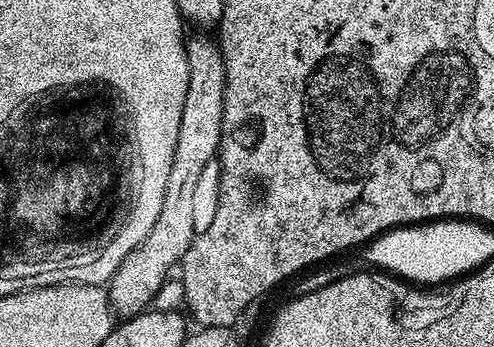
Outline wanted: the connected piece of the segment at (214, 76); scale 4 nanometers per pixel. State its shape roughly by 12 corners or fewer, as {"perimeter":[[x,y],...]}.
{"perimeter":[[192,40],[178,146],[154,230],[118,266],[106,300],[145,311],[183,260],[196,187],[220,146],[226,70]]}

